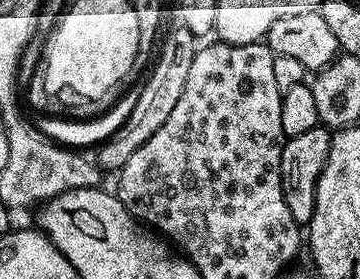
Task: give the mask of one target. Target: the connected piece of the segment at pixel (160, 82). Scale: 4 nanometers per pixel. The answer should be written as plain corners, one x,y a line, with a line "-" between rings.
182,26
176,27
176,31
173,34
164,35
155,58
154,66
156,66
151,74
151,78
140,89
137,104
134,106
133,112
123,123
118,133
112,135
98,149
100,152
99,158
97,157
97,164
100,169
117,172
124,166
129,156
141,144
145,144
150,136
153,136
153,133
161,128
162,124
165,124
166,117
169,116
170,112
173,112
173,107
177,104
178,97
184,92
186,77
189,76
190,65
193,64
193,56
196,49
196,35
193,35

